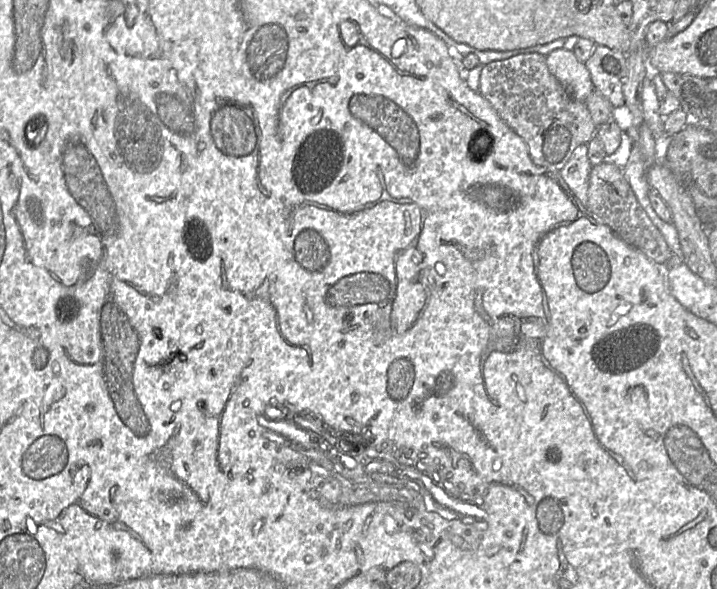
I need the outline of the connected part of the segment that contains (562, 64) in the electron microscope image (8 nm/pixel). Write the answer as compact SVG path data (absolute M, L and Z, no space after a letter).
M564 48L552 51L546 56L550 73L562 85L569 97L576 101L586 102L594 91L590 72L585 64L574 55L573 50Z

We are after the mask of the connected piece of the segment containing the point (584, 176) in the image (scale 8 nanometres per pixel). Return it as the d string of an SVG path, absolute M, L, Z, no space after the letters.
M587 143L578 146L573 151L568 162L560 170L561 177L569 189L586 208L588 208L588 188L591 168Z

